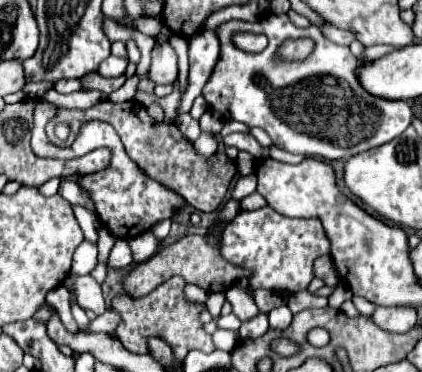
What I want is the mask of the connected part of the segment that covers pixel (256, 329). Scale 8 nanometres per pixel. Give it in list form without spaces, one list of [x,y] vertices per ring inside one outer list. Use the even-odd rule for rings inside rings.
[[[258,314],[256,318],[252,318],[252,320],[248,320],[248,322],[244,322],[242,326],[240,326],[240,330],[238,330],[238,334],[240,334],[240,340],[252,340],[252,338],[260,338],[260,336],[264,336],[264,332],[268,330],[268,318],[266,318],[266,314]]]

